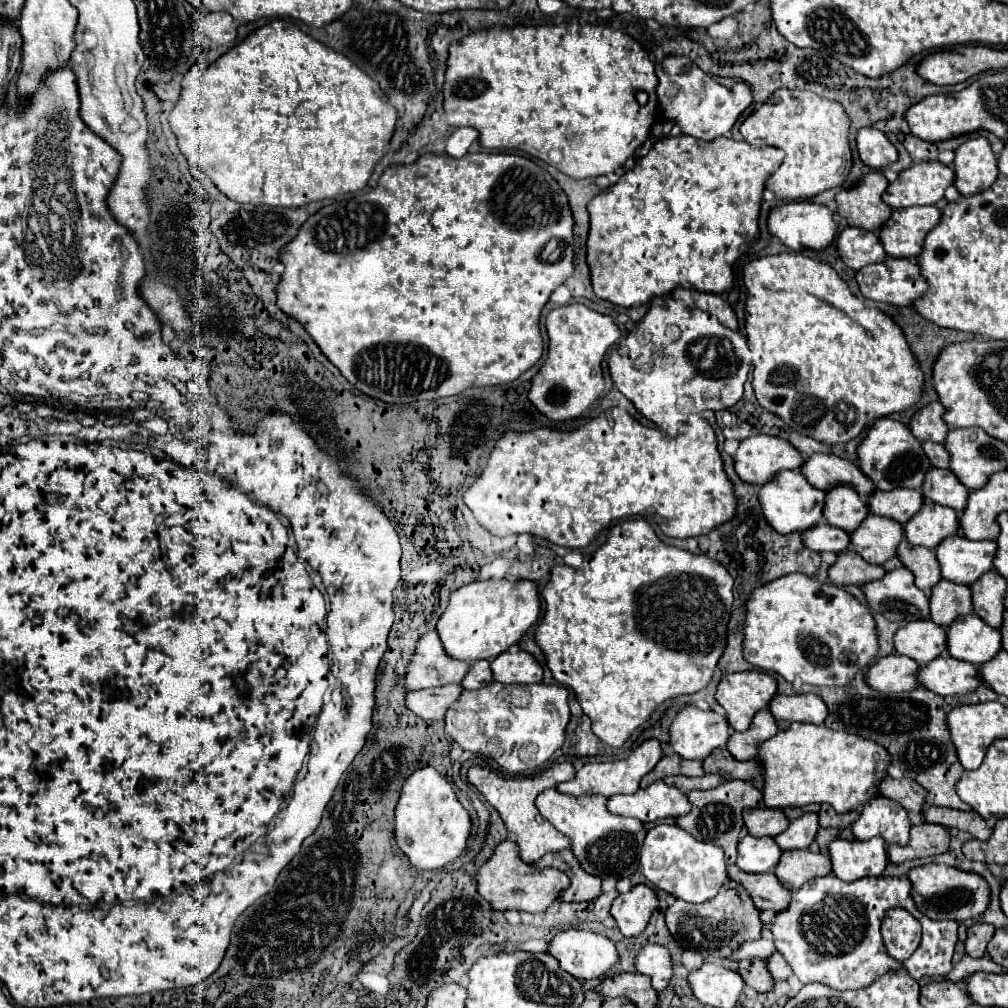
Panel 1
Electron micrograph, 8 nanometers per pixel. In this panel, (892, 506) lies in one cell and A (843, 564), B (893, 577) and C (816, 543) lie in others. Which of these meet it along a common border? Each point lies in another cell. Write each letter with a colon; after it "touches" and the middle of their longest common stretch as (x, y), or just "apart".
A: apart
B: apart
C: apart

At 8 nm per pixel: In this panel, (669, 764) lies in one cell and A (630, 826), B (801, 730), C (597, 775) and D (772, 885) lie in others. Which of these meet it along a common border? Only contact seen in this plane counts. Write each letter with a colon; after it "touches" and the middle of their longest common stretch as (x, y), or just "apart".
A: apart
B: apart
C: touches (650, 770)
D: apart

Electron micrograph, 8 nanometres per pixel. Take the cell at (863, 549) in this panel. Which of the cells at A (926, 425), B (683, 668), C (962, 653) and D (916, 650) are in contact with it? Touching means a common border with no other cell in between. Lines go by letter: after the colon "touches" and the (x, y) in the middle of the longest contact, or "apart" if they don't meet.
A: apart
B: apart
C: apart
D: apart

